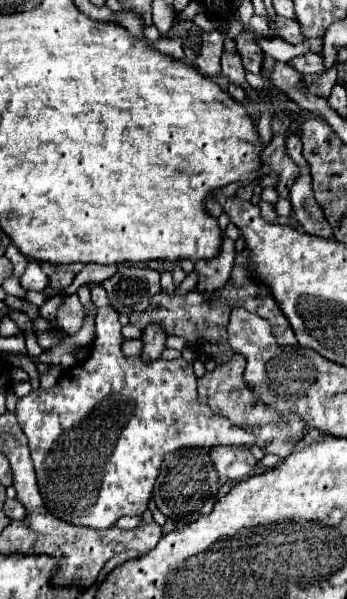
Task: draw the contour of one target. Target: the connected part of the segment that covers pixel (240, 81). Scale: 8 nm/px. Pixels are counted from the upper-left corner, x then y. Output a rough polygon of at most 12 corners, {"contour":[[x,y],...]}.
{"contour":[[223,50],[221,72],[245,86],[245,70],[237,52]]}

